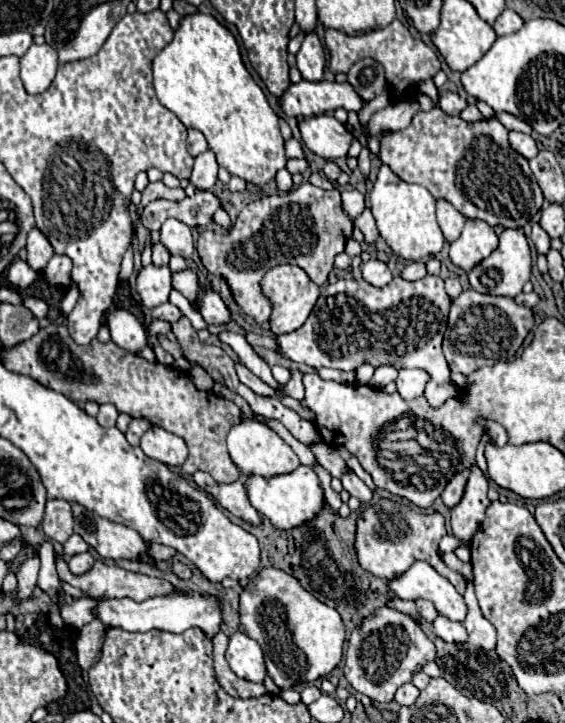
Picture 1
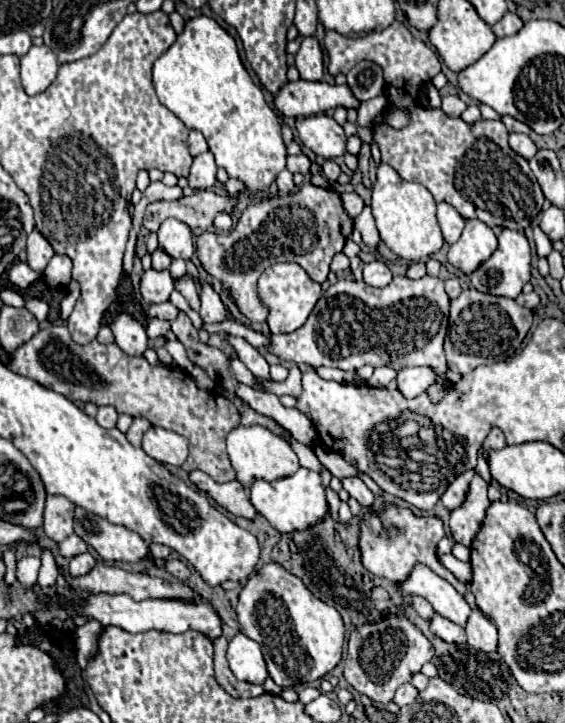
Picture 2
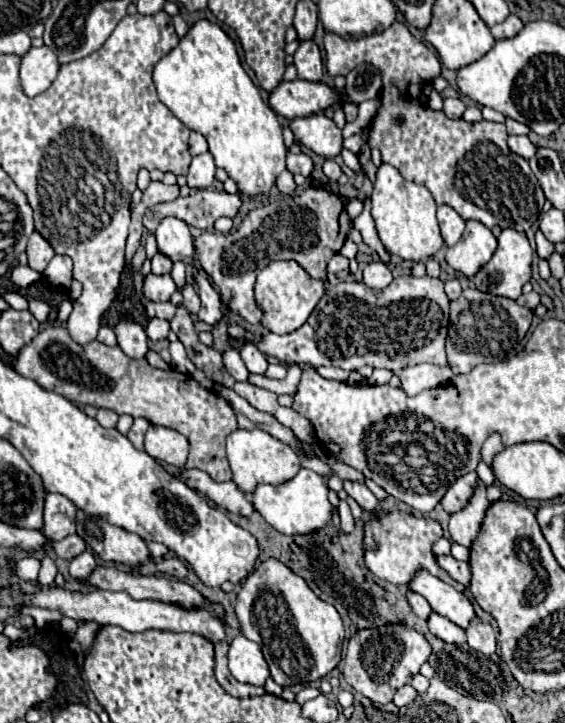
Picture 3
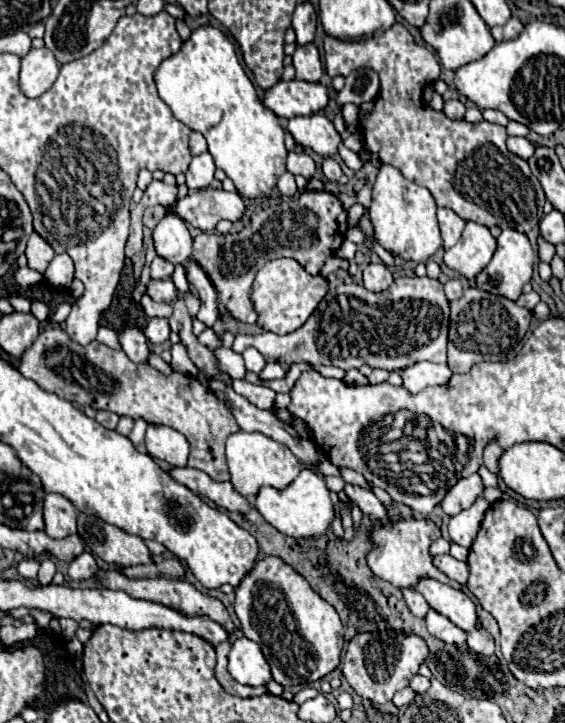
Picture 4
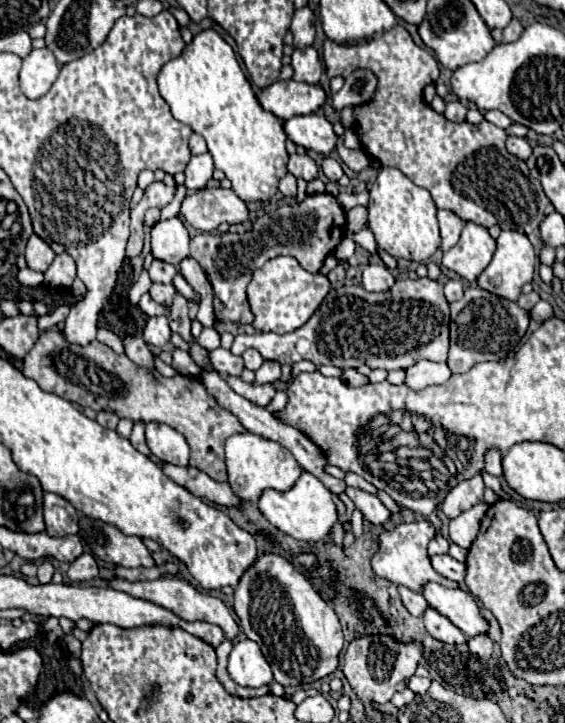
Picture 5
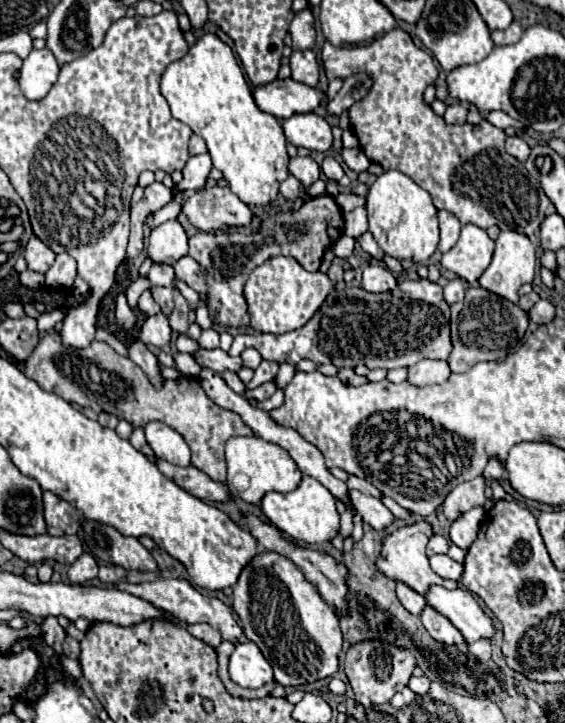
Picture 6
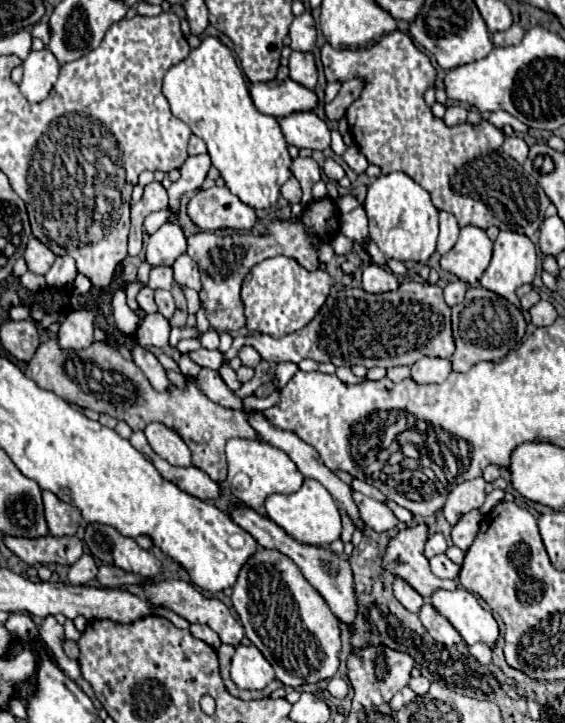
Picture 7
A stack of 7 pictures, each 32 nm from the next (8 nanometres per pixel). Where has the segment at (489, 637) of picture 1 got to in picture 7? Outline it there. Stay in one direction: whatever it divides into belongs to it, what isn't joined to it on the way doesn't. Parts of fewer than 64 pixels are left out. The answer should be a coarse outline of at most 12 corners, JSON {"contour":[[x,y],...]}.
{"contour":[[488,644],[470,646],[472,654],[480,664],[490,664],[492,650]]}

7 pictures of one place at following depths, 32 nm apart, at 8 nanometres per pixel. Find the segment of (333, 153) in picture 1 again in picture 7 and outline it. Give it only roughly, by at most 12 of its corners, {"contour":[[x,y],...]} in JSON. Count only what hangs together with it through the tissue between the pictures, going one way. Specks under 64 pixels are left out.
{"contour":[[314,112],[280,118],[296,148],[330,148],[330,128]]}

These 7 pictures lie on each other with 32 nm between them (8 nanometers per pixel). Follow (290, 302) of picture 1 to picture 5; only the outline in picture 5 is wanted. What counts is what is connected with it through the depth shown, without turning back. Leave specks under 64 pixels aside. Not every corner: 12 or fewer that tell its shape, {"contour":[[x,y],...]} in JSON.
{"contour":[[274,258],[248,286],[254,328],[300,328],[330,290],[326,276]]}

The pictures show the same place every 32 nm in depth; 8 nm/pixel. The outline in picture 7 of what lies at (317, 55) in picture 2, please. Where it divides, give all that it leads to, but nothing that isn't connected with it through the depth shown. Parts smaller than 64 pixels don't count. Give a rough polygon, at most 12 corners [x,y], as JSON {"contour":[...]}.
{"contour":[[292,52],[290,78],[310,90],[318,68],[312,52]]}

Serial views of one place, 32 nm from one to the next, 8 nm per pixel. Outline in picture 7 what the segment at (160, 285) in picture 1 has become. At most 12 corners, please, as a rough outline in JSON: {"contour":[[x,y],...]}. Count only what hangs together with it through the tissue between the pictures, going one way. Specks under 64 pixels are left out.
{"contour":[[156,290],[154,298],[164,318],[174,314],[170,290]]}

